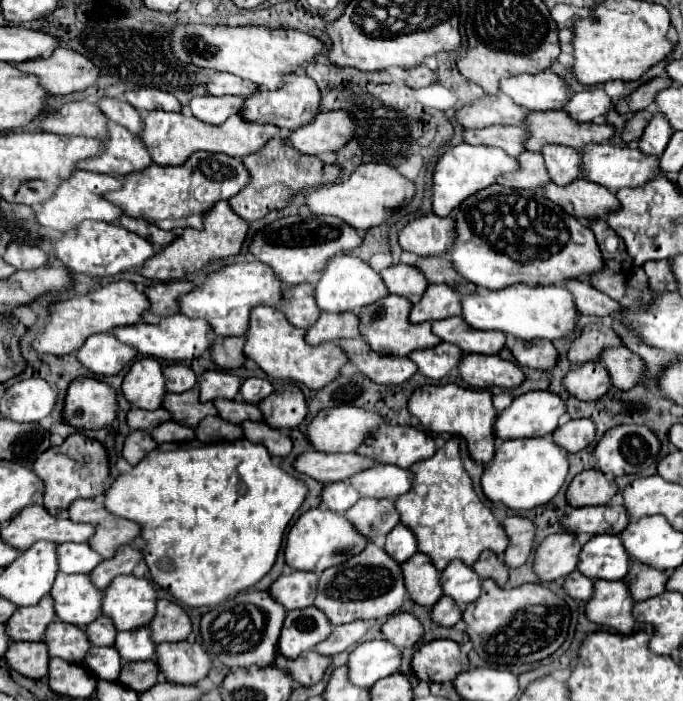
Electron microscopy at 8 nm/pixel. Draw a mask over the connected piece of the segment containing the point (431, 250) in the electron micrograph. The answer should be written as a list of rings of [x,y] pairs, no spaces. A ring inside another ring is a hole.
[[[435,214],[413,218],[401,228],[397,240],[405,252],[419,256],[445,254],[447,246],[451,246],[451,218],[439,218]]]

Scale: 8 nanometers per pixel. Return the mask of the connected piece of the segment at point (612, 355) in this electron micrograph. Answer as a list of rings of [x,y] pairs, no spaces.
[[[625,346],[617,348],[605,348],[599,356],[599,362],[605,366],[605,370],[611,376],[611,384],[619,390],[633,388],[643,374],[643,362],[637,354],[633,354]]]

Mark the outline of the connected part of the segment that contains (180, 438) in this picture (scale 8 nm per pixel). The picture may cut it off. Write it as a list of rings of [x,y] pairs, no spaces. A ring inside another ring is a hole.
[[[163,422],[159,424],[151,436],[155,438],[155,442],[163,444],[163,442],[193,442],[195,440],[195,430],[193,428],[187,428],[187,426],[181,426],[177,422]]]

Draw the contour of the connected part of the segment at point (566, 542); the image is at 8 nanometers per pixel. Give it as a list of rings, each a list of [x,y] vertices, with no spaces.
[[[561,532],[547,536],[535,554],[533,570],[541,580],[559,580],[571,574],[579,564],[581,544],[575,534]]]

